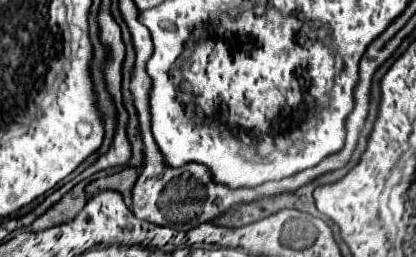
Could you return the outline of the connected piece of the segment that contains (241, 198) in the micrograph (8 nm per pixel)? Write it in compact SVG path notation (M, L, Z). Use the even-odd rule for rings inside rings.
M381 50L375 54L375 56L363 56L361 62L359 62L359 82L353 90L353 100L355 100L355 106L351 110L351 114L347 116L345 120L345 130L347 130L347 136L345 136L345 146L341 148L341 152L337 154L331 154L327 156L325 160L321 160L317 166L313 168L307 168L303 172L297 172L289 178L283 178L283 180L273 180L273 182L265 182L261 186L255 186L255 188L235 188L231 190L229 186L223 186L223 184L217 184L213 178L211 178L211 170L207 170L207 166L203 164L197 164L197 162L189 162L187 166L179 166L179 168L169 168L169 166L163 166L163 154L159 154L159 146L151 146L151 150L147 150L145 146L145 168L143 172L139 174L139 180L137 184L133 186L133 212L137 218L141 220L147 220L147 222L153 222L153 224L159 224L159 226L169 226L169 228L177 228L177 230L191 230L195 228L197 224L201 222L209 222L213 220L215 216L227 212L229 208L233 208L235 204L241 204L241 202L251 202L255 198L261 198L261 196L273 196L273 194L279 194L279 192L285 192L285 190L297 190L299 186L307 184L309 180L321 176L323 172L327 170L335 170L339 166L343 166L355 144L357 144L357 136L359 136L359 128L367 116L367 102L369 102L369 88L371 88L371 76L375 72L375 68L379 64L383 64L385 58L381 56Z

